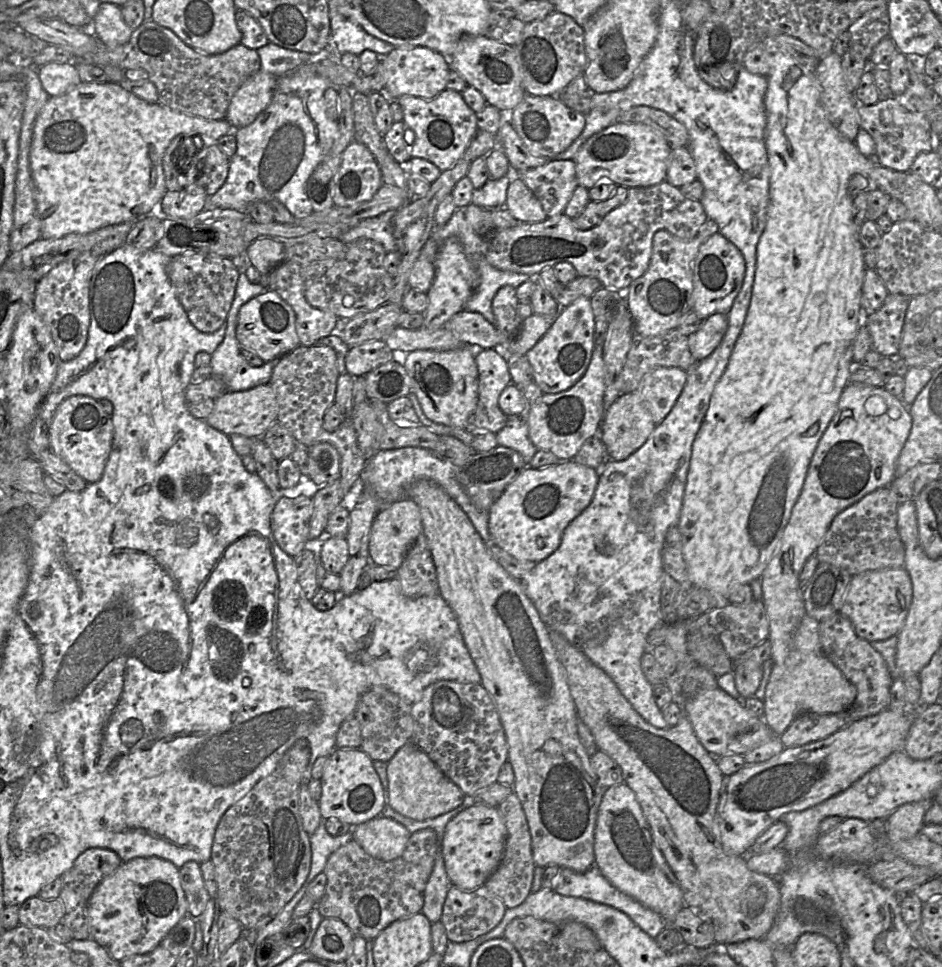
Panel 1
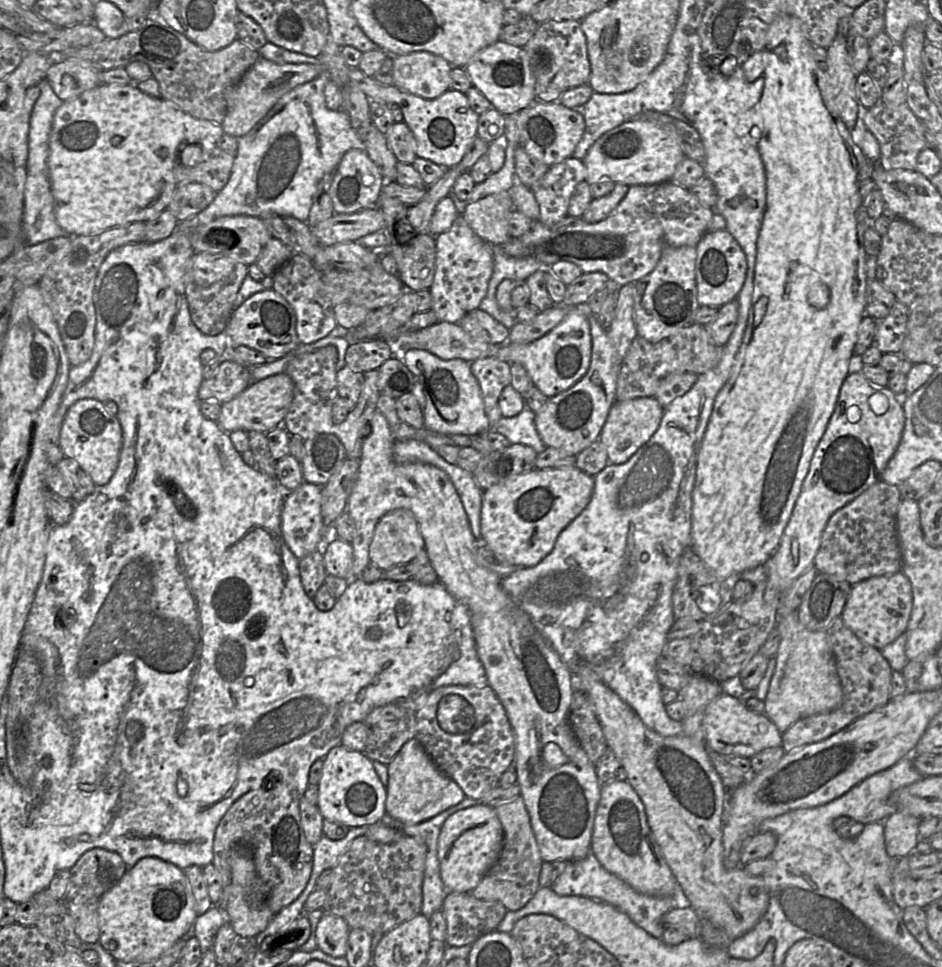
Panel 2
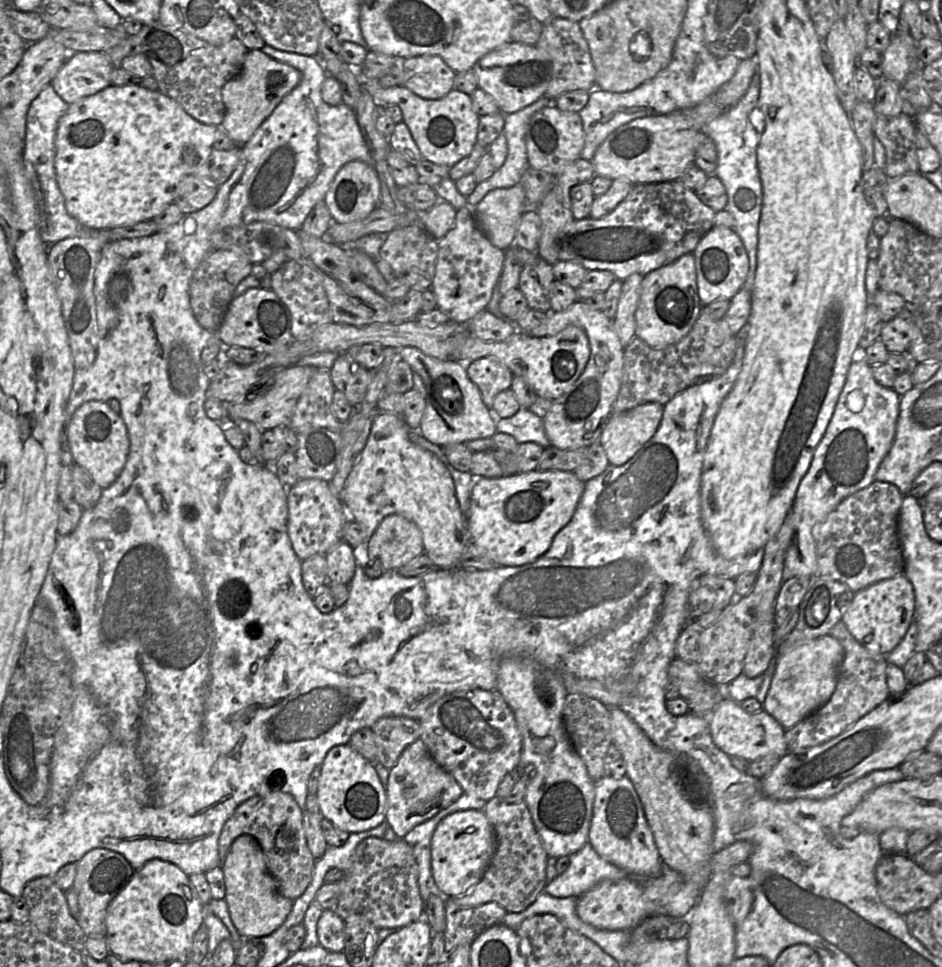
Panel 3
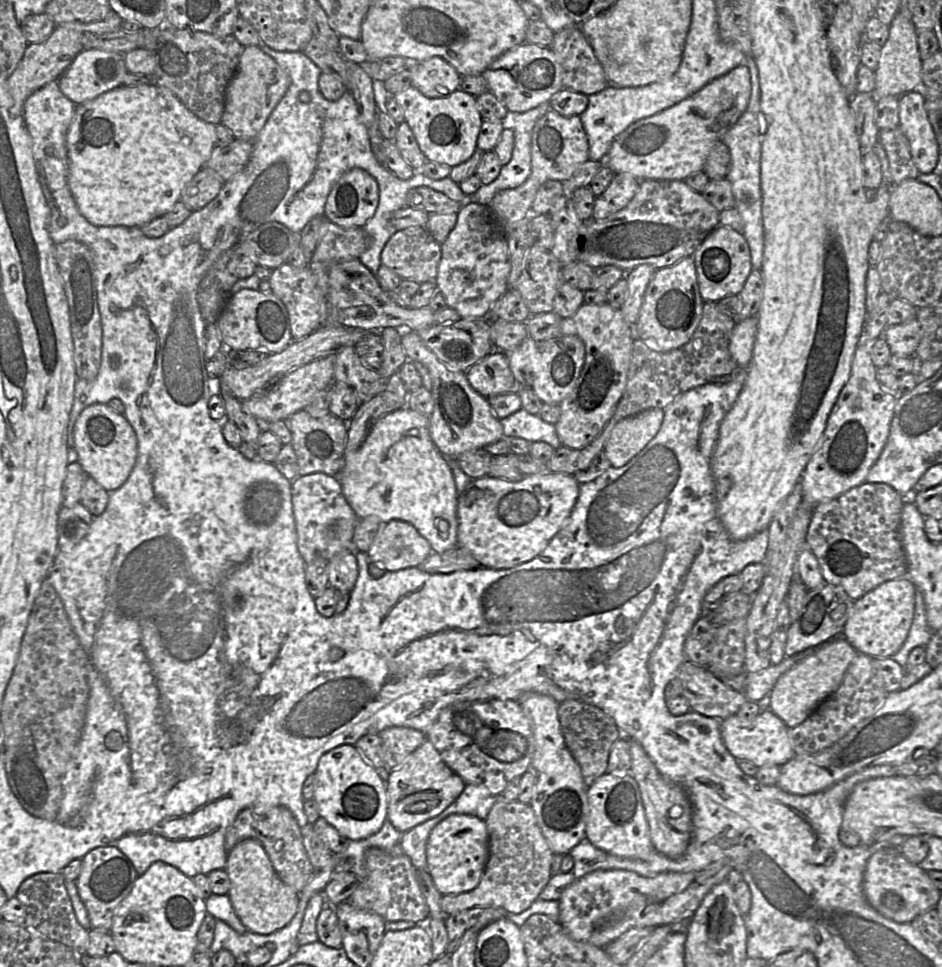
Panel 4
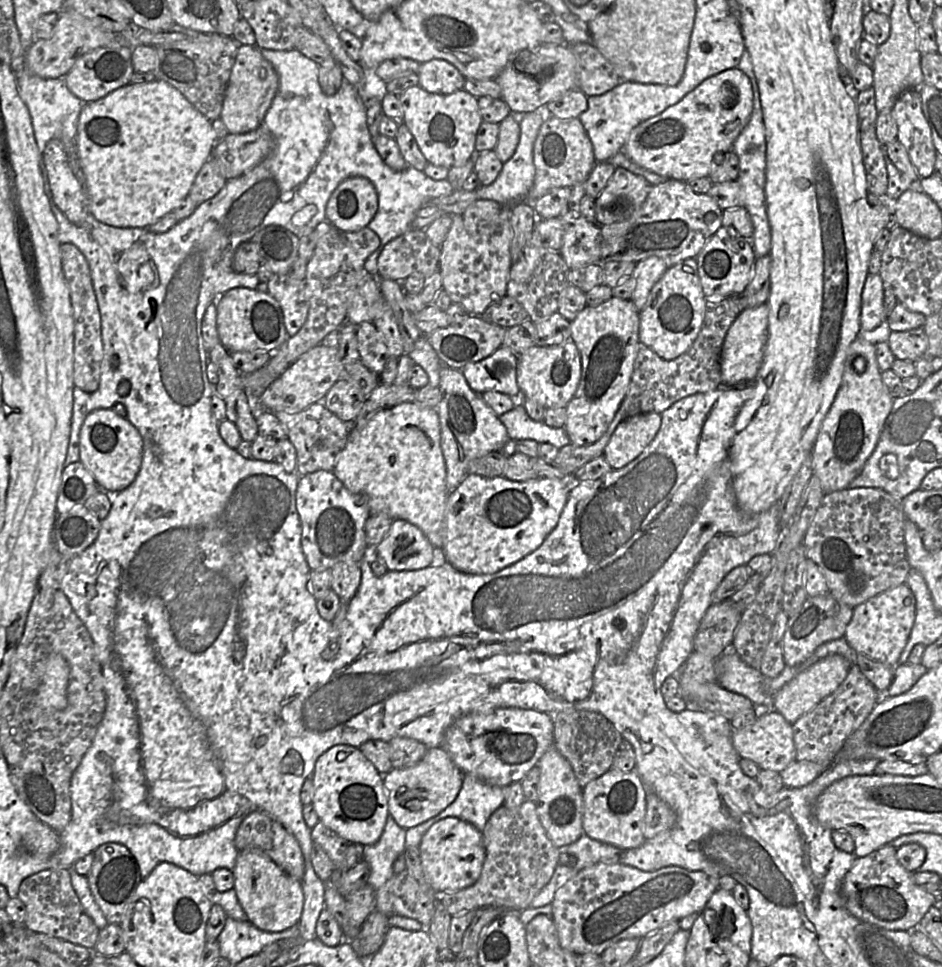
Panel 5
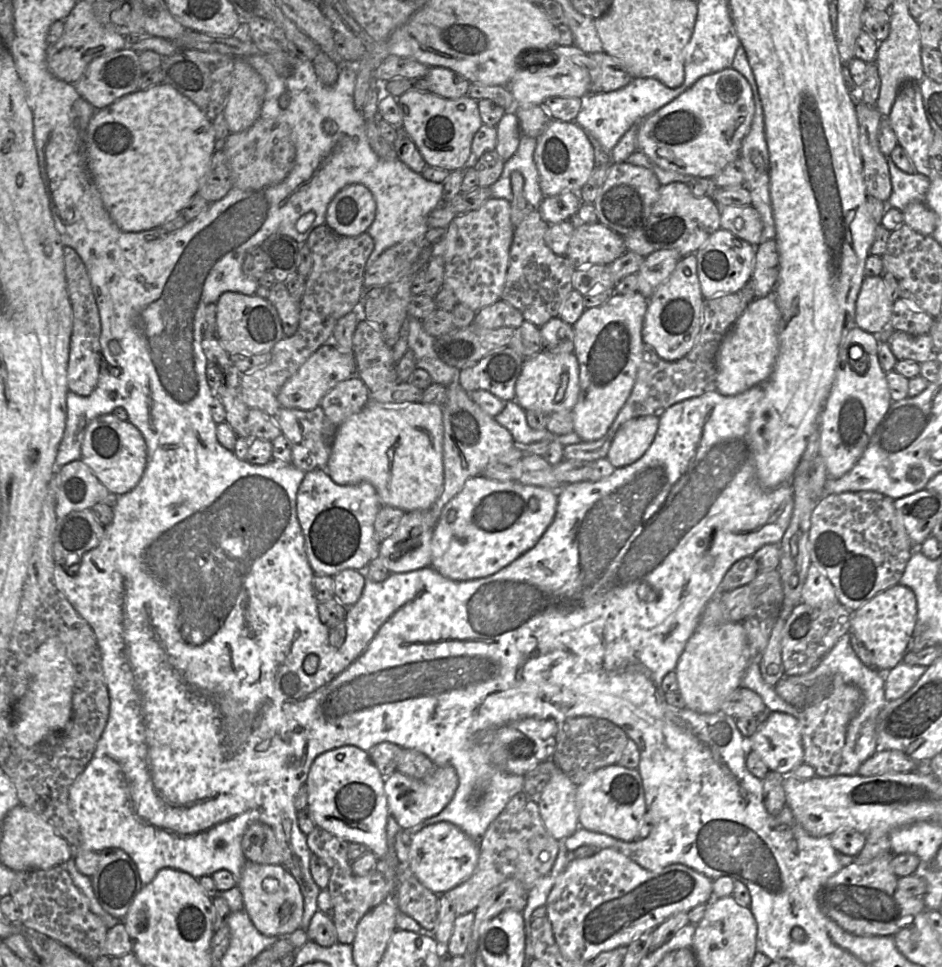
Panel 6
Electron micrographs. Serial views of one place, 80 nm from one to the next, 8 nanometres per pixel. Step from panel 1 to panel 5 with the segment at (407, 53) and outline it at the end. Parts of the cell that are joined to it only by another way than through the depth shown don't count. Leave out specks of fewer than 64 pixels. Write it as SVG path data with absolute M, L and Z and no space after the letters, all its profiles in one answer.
M442 59L420 63L416 74L418 86L440 95L449 95L463 89L466 79L454 65Z

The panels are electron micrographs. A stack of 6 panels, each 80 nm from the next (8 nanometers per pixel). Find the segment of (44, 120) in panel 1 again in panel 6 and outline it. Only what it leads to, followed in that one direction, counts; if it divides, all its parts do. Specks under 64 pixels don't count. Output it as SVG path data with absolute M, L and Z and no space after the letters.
M161 83L145 90L137 90L125 95L102 110L96 110L88 127L88 163L92 178L100 191L102 201L111 219L124 232L142 232L160 228L168 220L178 215L198 193L207 174L215 151L215 131L212 121L187 96L168 83Z

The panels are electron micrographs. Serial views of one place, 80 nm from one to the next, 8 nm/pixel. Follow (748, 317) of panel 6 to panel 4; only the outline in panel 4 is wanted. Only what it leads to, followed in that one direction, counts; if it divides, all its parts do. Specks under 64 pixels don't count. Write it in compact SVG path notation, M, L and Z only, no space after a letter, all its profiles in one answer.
M757 315L735 324L729 341L729 352L738 368L747 369L750 365L757 330Z

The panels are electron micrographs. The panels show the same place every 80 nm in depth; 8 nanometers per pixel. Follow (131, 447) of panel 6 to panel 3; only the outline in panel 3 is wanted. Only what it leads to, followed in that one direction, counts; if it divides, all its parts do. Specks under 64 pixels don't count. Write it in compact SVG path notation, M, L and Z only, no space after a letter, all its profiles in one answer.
M91 400L83 403L74 412L66 426L66 434L74 462L83 467L103 490L110 487L122 473L130 452L128 429L122 416L115 413L108 403Z

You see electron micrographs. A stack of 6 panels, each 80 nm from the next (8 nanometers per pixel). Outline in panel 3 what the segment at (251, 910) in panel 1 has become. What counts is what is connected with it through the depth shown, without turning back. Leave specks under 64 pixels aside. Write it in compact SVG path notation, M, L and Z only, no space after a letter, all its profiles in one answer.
M284 792L253 796L242 802L221 829L218 840L220 867L222 868L222 862L232 843L239 836L252 836L263 851L267 869L274 878L279 892L292 900L298 898L312 880L316 860L307 846L302 812L293 796Z

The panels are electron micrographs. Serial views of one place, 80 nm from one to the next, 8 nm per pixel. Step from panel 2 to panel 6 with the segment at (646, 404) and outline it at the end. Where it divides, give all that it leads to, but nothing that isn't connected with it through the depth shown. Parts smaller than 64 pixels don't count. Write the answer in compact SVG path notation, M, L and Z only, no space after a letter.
M642 416L624 423L616 432L607 459L616 468L637 461L652 444L659 424L658 416Z

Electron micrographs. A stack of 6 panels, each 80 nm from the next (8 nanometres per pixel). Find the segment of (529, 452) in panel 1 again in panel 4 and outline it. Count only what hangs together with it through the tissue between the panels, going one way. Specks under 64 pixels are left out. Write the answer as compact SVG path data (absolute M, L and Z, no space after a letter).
M521 408L512 415L500 419L503 438L516 437L534 442L545 442L555 450L562 446L554 425L544 422L539 415L532 415Z

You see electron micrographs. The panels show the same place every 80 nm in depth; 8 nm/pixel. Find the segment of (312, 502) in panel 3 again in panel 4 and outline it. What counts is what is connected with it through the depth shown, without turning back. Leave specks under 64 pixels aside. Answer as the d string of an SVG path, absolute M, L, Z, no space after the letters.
M324 473L297 477L291 493L297 545L306 565L317 559L329 561L343 551L354 550L354 530L359 518L345 499L338 477Z

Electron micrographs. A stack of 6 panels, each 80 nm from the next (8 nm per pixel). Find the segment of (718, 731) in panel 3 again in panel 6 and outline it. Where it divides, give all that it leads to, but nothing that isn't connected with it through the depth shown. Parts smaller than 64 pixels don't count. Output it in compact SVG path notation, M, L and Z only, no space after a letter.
M771 712L746 741L748 750L755 752L770 772L778 772L783 776L790 775L797 766L803 763L804 749L801 727L799 721L792 715Z

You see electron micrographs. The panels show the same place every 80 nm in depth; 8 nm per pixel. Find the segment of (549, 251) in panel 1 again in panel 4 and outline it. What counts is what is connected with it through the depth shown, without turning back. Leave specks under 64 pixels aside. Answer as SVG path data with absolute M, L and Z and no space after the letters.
M642 180L640 186L632 198L632 200L623 209L613 213L603 220L586 220L581 226L579 231L580 236L580 250L578 261L584 262L594 269L597 269L606 265L614 265L622 269L624 272L629 272L635 267L642 264L649 264L657 270L663 267L670 267L680 260L690 257L694 254L697 248L705 240L705 238L718 226L720 225L719 219L720 212L699 192L693 191L684 180Z

